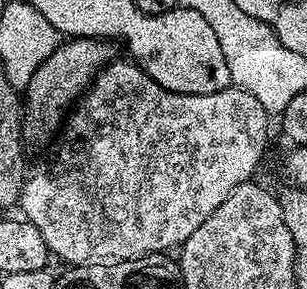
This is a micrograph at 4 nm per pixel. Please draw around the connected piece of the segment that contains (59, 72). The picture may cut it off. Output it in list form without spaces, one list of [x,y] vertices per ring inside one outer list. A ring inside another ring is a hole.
[[[67,38],[65,41],[59,42],[58,48],[52,53],[52,57],[48,57],[48,61],[44,61],[44,65],[40,65],[40,69],[36,69],[36,73],[32,73],[32,81],[26,86],[24,92],[22,137],[27,144],[46,143],[50,138],[51,142],[59,134],[68,112],[86,94],[99,71],[111,62],[110,47],[111,44],[104,39]]]

